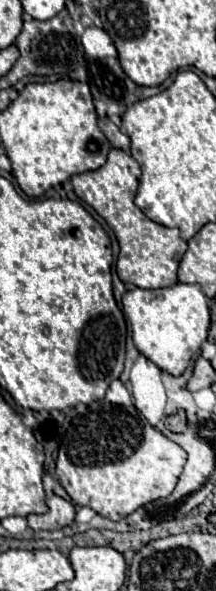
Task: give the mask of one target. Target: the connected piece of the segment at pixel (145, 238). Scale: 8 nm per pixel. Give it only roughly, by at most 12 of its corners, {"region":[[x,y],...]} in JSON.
{"region":[[111,149],[71,177],[119,241],[117,275],[173,287],[187,243],[133,203],[141,167]]}

